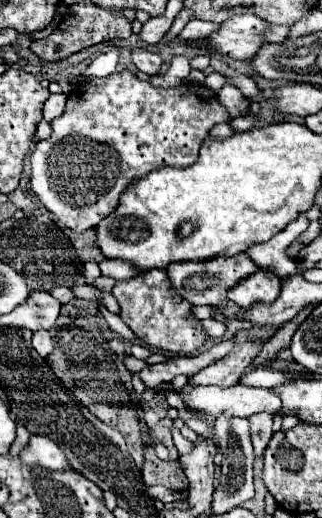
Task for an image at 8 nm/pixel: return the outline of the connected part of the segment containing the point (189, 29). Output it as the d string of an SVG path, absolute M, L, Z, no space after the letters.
M192 19L184 29L182 33L178 35L178 41L180 43L186 43L188 39L200 39L200 37L206 37L206 33L214 33L220 25L216 23L206 23L206 21L196 21Z

